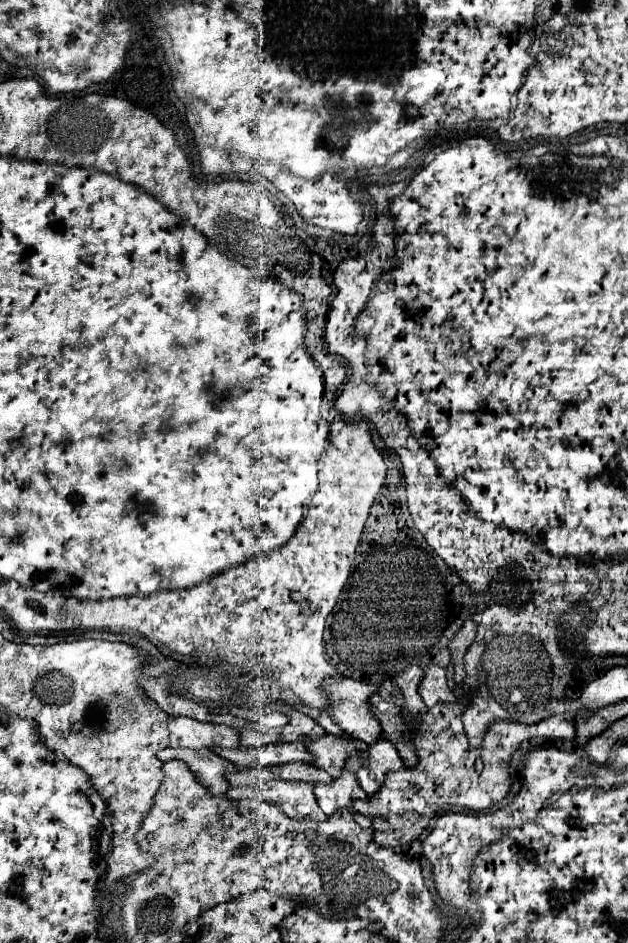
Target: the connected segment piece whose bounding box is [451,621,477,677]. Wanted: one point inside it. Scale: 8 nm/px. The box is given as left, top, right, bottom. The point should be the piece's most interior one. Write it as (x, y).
(466, 636)

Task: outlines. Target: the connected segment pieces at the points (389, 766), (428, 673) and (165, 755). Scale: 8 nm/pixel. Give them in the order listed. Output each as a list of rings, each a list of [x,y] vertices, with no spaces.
[[[389,741],[373,743],[373,749],[369,749],[369,757],[351,759],[345,767],[349,767],[353,775],[357,775],[357,783],[361,783],[361,789],[367,795],[375,795],[379,791],[387,773],[405,769],[403,759],[397,755],[397,749],[391,747]]]
[[[437,665],[425,667],[425,679],[423,679],[419,691],[421,691],[421,697],[427,707],[435,707],[437,703],[457,703],[457,697],[453,695],[453,691],[447,685],[445,671]]]
[[[163,749],[157,753],[157,757],[165,763],[165,761],[173,761],[173,759],[181,759],[189,765],[191,771],[197,773],[199,781],[217,797],[225,797],[227,789],[229,789],[229,781],[225,779],[227,773],[237,771],[237,767],[215,755],[211,749]]]

